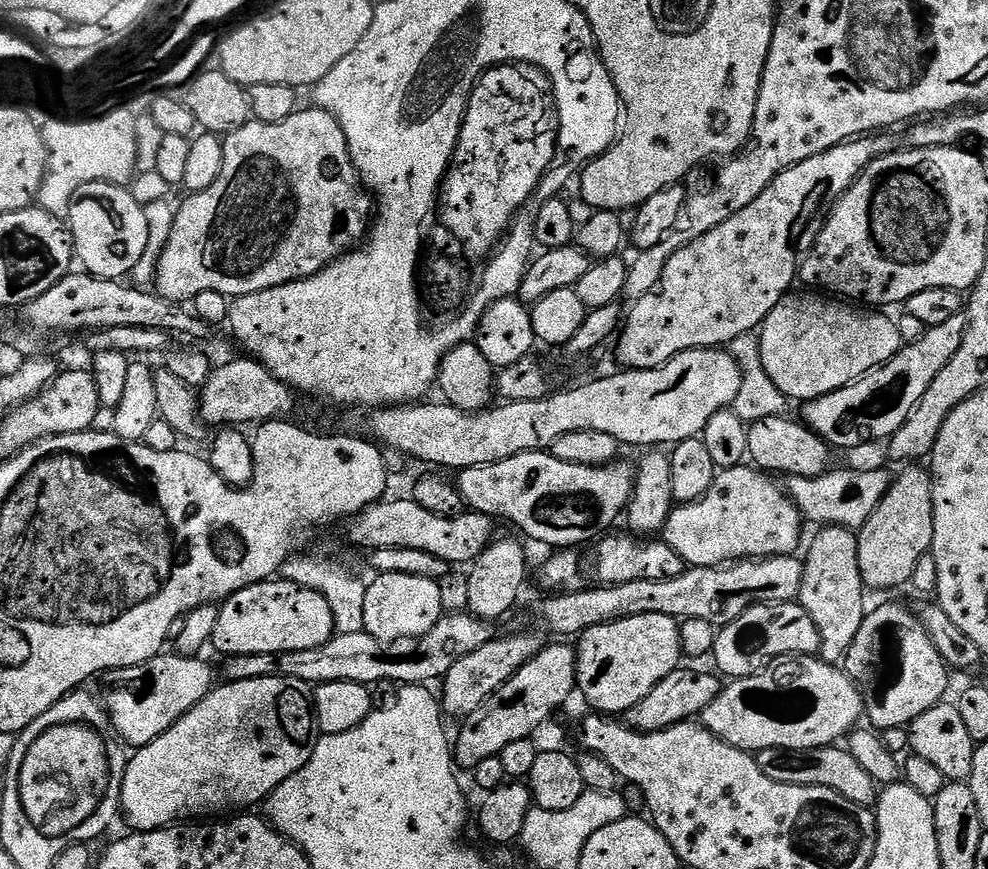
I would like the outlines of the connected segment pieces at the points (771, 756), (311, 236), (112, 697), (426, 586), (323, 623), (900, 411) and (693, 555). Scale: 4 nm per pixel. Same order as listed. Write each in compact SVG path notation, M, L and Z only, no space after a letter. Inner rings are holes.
M829 746L827 748L811 748L810 750L786 750L771 748L755 753L758 770L766 774L774 782L782 782L790 786L822 786L842 794L850 802L863 808L872 808L878 799L878 785L857 760L849 754L847 747Z
M309 106L308 109L298 110L286 122L274 122L263 124L260 120L252 120L243 124L238 130L227 133L223 137L224 153L222 154L222 174L214 186L210 186L201 192L191 193L184 205L176 208L174 226L168 235L168 241L164 243L164 249L159 260L155 261L156 280L154 276L154 288L159 295L167 300L177 302L195 301L198 294L217 292L229 298L254 294L262 290L270 290L274 286L289 284L295 280L305 280L314 274L318 274L328 264L332 264L339 256L346 256L349 252L359 249L365 243L370 232L370 225L374 220L374 200L367 188L364 187L360 173L352 164L348 139L342 134L342 126L324 108Z
M157 654L150 660L137 663L135 668L118 668L111 673L116 688L102 696L106 711L112 717L116 735L129 749L146 747L154 738L166 734L202 698L211 694L217 683L206 661L192 654Z
M379 574L366 590L366 622L364 631L374 638L394 642L404 638L417 640L425 636L445 615L441 581L414 578L414 574Z
M283 578L246 586L223 601L219 609L210 644L224 658L314 650L331 640L336 632L334 614L330 614L330 602L326 602L322 594Z
M961 312L940 326L928 328L918 336L921 336L918 340L905 343L894 358L882 367L875 368L838 391L807 401L801 414L803 423L838 450L847 450L872 440L891 439L908 421L930 383L941 373L942 367L961 348L967 325L967 315Z
M752 466L717 471L716 478L704 496L689 504L673 507L662 531L662 539L694 568L719 568L737 560L765 560L768 556L790 556L800 544L802 517L787 491L775 484L771 475Z

